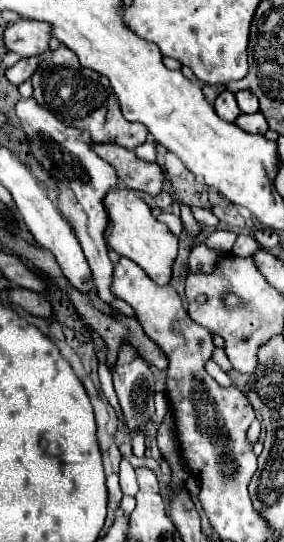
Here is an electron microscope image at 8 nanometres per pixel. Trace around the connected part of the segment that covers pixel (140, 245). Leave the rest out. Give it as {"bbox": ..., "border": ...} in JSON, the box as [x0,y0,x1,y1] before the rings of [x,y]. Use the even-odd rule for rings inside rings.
{"bbox":[106,190,178,286],"border":[[[112,190],[106,194],[106,210],[110,210],[110,226],[106,230],[106,244],[120,256],[136,262],[158,286],[166,286],[172,278],[174,260],[178,254],[178,238],[166,230],[166,224],[158,224],[148,204],[136,190]]]}

